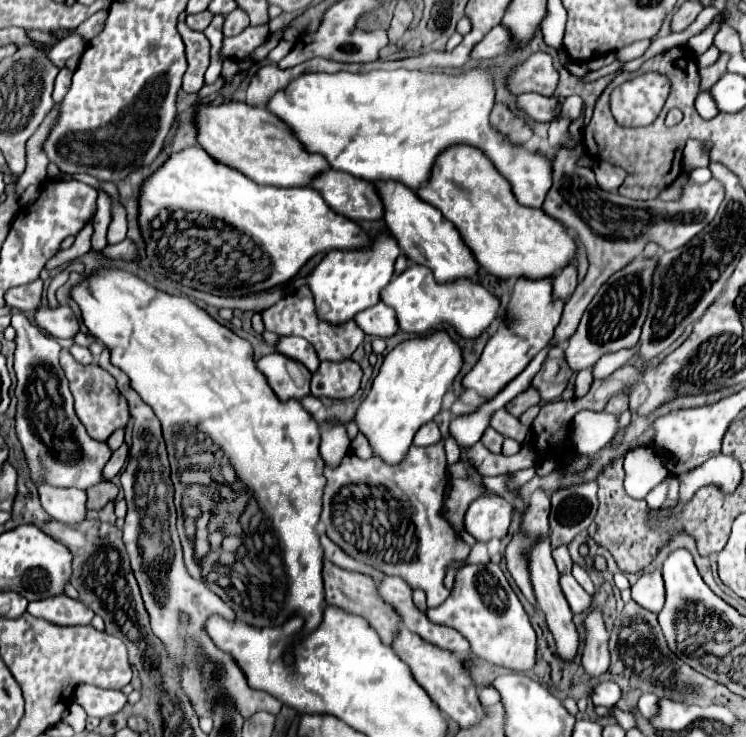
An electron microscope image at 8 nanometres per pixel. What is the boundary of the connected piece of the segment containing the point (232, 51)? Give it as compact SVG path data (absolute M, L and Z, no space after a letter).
M260 24L260 26L248 26L244 32L240 32L238 36L232 38L224 38L222 42L222 50L220 50L220 58L222 60L244 60L248 58L258 46L262 46L266 42L266 38L270 36L268 24Z

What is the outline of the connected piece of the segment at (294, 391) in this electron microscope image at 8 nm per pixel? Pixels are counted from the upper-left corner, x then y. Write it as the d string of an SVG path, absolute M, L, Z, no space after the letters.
M268 354L258 360L260 372L266 376L270 388L280 400L300 400L310 392L310 370L284 354Z

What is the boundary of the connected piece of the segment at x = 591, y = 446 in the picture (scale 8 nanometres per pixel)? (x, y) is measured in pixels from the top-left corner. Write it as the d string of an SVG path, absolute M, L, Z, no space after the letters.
M582 410L576 414L570 426L570 438L580 454L592 456L612 440L618 428L626 428L628 424L630 424L630 412L614 416L606 412Z

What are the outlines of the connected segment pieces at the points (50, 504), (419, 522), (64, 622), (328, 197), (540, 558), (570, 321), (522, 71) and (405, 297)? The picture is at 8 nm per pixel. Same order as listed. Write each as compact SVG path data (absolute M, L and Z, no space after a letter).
M40 486L40 500L42 508L58 522L62 524L80 524L86 520L88 508L86 508L86 492L78 488L50 488Z
M444 440L432 446L412 446L406 460L396 466L382 464L378 456L360 460L354 454L346 454L338 468L324 468L324 476L328 484L324 488L324 510L320 520L330 540L336 542L354 560L360 560L374 570L382 570L388 576L400 576L412 588L422 588L428 596L428 606L442 604L450 594L442 584L446 564L460 562L470 552L470 546L454 536L450 524L446 524L440 514L444 490L448 484Z
M66 594L30 602L28 614L36 618L44 618L58 626L76 626L76 624L90 624L94 618L94 612L86 608L80 600L72 600Z
M326 170L310 184L322 194L326 204L350 220L382 220L384 202L374 182L348 172Z
M542 538L536 544L534 552L530 552L530 578L532 578L532 586L534 586L538 606L546 614L546 622L548 622L548 628L550 628L550 632L554 636L556 652L558 652L560 660L574 662L578 646L580 646L580 636L578 636L576 624L572 622L572 612L568 608L568 602L566 602L566 598L562 596L562 590L560 590L560 572L558 572L554 560L552 560L548 538Z
M582 144L574 148L562 148L556 152L556 162L552 164L554 184L544 200L546 214L554 216L556 220L576 230L578 240L586 246L588 262L590 262L586 278L578 284L574 296L570 296L570 300L564 306L562 320L554 334L554 344L564 344L574 334L586 306L590 304L598 288L614 272L618 272L620 268L628 266L634 258L638 258L646 244L656 242L662 250L682 248L714 220L718 206L724 198L724 188L716 180L710 180L706 184L696 184L692 180L686 182L684 194L678 202L664 202L660 198L646 202L622 198L616 192L604 192L596 184L592 168L578 166L578 160L584 156L588 154Z
M532 54L524 64L520 64L510 78L512 92L538 92L544 96L552 96L558 84L558 72L548 54Z
M412 264L400 276L396 276L382 294L382 302L396 310L400 328L408 334L426 336L440 326L452 326L454 332L466 340L478 338L482 332L488 330L492 322L504 322L504 304L498 296L488 292L482 284L476 282L450 282L450 284L436 284L430 268Z

